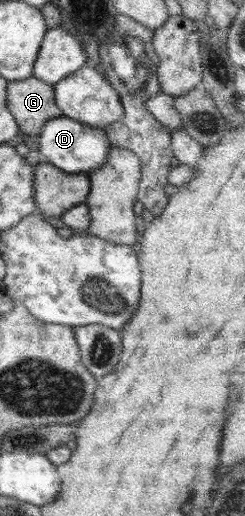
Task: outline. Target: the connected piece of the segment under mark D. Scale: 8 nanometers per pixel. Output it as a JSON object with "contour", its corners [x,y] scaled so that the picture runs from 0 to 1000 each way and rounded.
{"contour":[[[273,223],[200,234],[155,275],[159,291],[204,316],[286,335],[371,335],[429,322],[465,287],[429,248],[371,244]]]}

